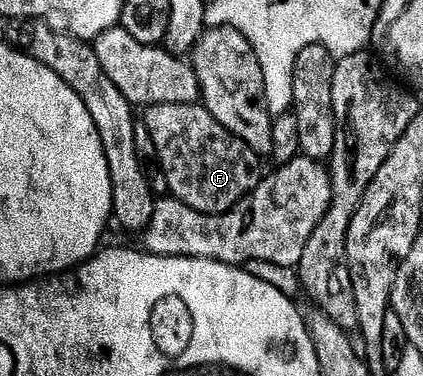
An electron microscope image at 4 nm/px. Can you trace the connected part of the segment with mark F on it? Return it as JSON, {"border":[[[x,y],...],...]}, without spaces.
{"border":[[[150,105],[144,110],[145,129],[157,152],[161,173],[176,200],[200,213],[225,213],[233,209],[263,176],[262,158],[243,139],[231,135],[206,111],[204,105]]]}

